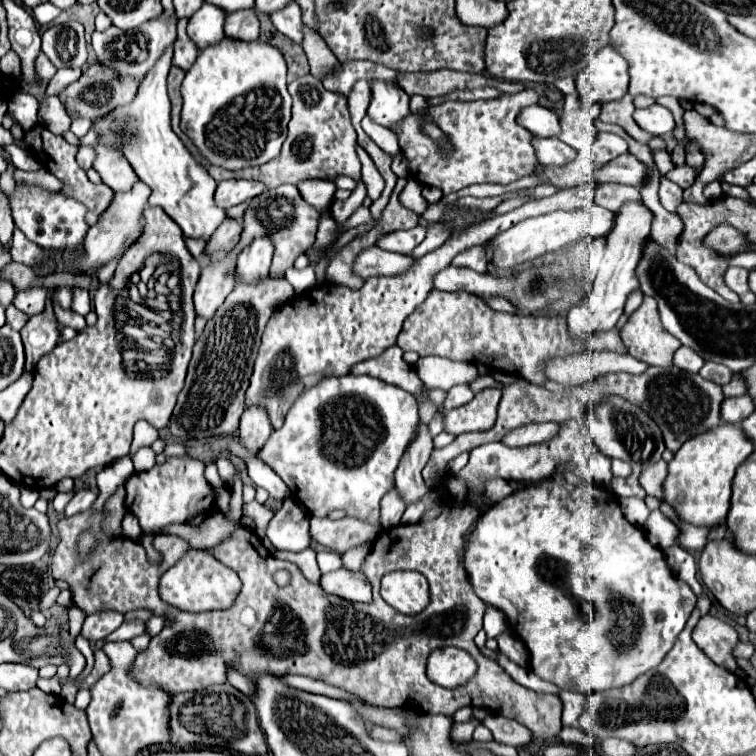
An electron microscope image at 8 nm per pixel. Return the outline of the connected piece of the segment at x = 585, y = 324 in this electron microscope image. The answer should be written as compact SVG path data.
M643 200L625 202L621 206L621 210L617 212L615 226L607 234L607 248L605 248L605 256L601 260L595 288L579 306L573 306L567 312L567 322L569 322L569 330L573 336L585 340L585 338L593 336L593 332L597 332L597 330L613 328L623 314L627 294L641 290L641 284L637 278L637 264L641 262L645 242L649 240L651 222L653 222L653 212L645 206Z

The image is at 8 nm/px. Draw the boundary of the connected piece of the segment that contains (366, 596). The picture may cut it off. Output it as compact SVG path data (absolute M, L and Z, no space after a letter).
M339 568L335 572L321 576L321 588L327 594L341 596L349 602L373 602L371 584L361 572L349 572L345 568Z

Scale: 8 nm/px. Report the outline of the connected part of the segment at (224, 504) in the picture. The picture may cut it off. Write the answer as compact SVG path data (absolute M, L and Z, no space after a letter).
M211 485L215 492L215 499L219 505L220 512L227 512L229 510L229 503L231 498L231 492L223 487L218 488Z

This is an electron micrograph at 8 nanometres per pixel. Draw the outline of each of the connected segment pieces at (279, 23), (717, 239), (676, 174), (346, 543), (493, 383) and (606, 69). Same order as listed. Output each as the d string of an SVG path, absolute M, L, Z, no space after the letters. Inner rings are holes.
M291 2L279 12L273 12L271 20L279 32L283 32L285 36L289 36L299 44L303 42L303 18L301 18L301 8L295 2Z
M719 224L717 228L713 228L703 242L709 250L717 252L717 254L725 254L725 256L735 256L741 252L749 252L749 244L743 238L743 234L729 226L729 224Z
M677 166L667 174L667 178L677 186L681 186L683 190L695 182L695 176L697 176L697 170L693 170L691 166Z
M311 518L311 538L323 544L329 550L345 552L363 542L373 542L383 528L379 524L367 524L355 518L329 520L329 518Z
M485 374L479 376L473 384L471 384L471 388L473 388L473 392L479 392L479 390L483 390L483 388L489 387L497 387L499 386L498 382L491 376L491 374Z
M607 44L597 54L593 54L587 66L577 74L577 90L585 106L623 98L627 94L627 86L629 64L613 48L613 44Z

